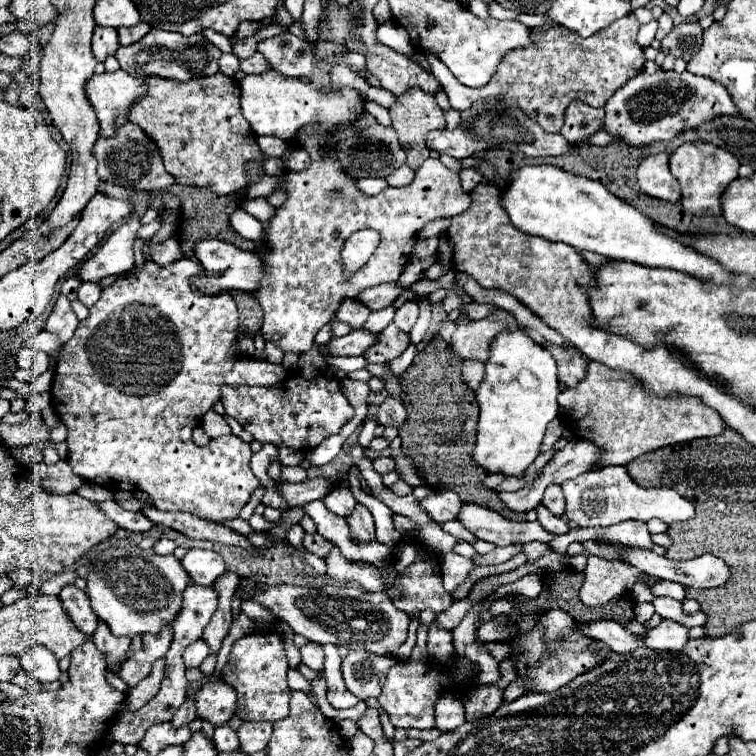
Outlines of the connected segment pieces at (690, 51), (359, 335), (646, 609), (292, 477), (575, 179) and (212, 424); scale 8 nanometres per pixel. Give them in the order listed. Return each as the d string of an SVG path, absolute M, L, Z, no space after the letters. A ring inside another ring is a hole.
M697 21L675 25L671 33L661 41L661 51L665 55L673 55L689 61L701 47L701 33L703 29L699 27Z
M357 329L349 335L343 335L343 337L333 337L329 343L327 343L327 353L333 355L333 357L351 357L351 355L363 355L369 345L373 345L373 341L377 339L377 335L369 333L369 331L363 331L363 329Z
M637 603L635 605L635 621L639 621L639 623L647 623L653 613L655 613L655 609L651 603Z
M287 467L287 469L283 469L283 479L285 481L297 483L297 481L303 481L305 477L307 477L307 473L305 473L303 467Z
M553 165L519 167L517 171L511 171L509 185L501 193L501 205L507 209L511 223L527 235L569 243L575 249L593 251L607 259L625 259L645 267L677 269L717 283L745 285L745 277L735 277L717 265L717 261L707 259L693 247L665 235L649 217L609 193L599 181L567 173Z
M213 409L209 411L209 413L205 413L205 417L203 417L203 423L201 423L201 427L205 429L205 433L209 435L209 437L221 437L221 435L229 435L231 433L231 427L225 423L225 419L221 417L221 415L217 415Z

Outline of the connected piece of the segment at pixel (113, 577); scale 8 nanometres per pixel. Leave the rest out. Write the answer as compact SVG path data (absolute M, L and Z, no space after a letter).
M125 543L111 545L95 555L85 593L93 613L109 625L115 637L135 637L145 633L159 635L165 625L171 625L181 611L187 585L191 585L191 577L175 555L157 555L153 549Z

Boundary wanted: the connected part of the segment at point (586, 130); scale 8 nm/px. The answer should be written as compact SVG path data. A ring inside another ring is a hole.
M573 101L565 113L565 125L561 129L561 135L571 145L587 141L593 133L597 133L603 127L603 117L603 109L595 109L581 101Z

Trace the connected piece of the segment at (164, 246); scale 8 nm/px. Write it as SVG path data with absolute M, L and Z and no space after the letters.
M169 237L167 241L159 243L159 245L153 245L151 247L151 259L159 265L167 265L167 263L173 263L177 259L181 259L183 253L179 249L179 243L177 243L177 237Z

